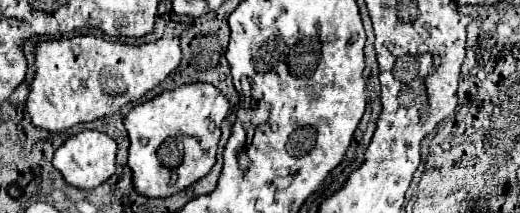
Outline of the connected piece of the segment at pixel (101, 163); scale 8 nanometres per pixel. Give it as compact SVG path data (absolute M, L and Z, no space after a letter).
M85 130L71 136L63 146L55 150L53 166L63 174L67 184L83 190L93 190L115 174L115 154L117 154L115 140L111 140L107 134Z

